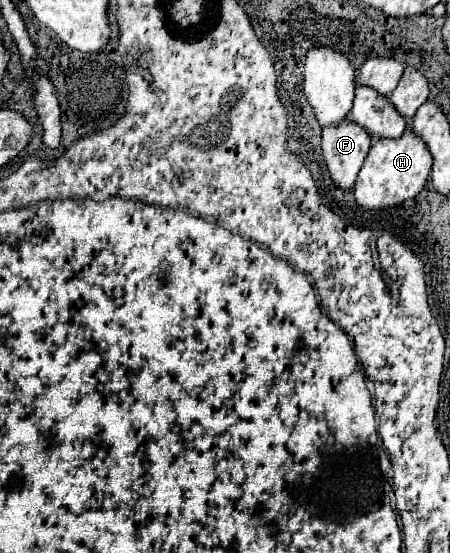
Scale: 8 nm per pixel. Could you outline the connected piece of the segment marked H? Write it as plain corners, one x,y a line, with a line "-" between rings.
409,127
399,139
377,139
363,163
357,181
355,181
355,199
363,209
381,209
395,207
407,199
413,199
425,185
431,171
431,153
427,153
427,145
423,139
415,135

